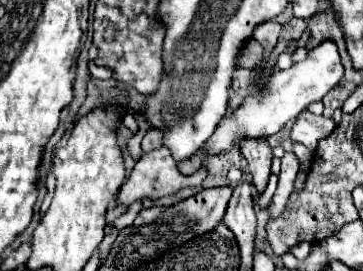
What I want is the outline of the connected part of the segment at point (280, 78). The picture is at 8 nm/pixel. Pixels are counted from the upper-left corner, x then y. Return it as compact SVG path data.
M325 39L317 47L313 47L305 61L293 63L285 71L275 71L271 79L263 85L263 91L255 91L249 99L245 99L229 117L221 119L211 139L203 145L201 151L217 155L227 151L235 141L241 137L269 137L277 133L287 121L295 119L299 113L303 113L311 103L321 101L343 77L343 65L341 55L337 51L335 41Z

